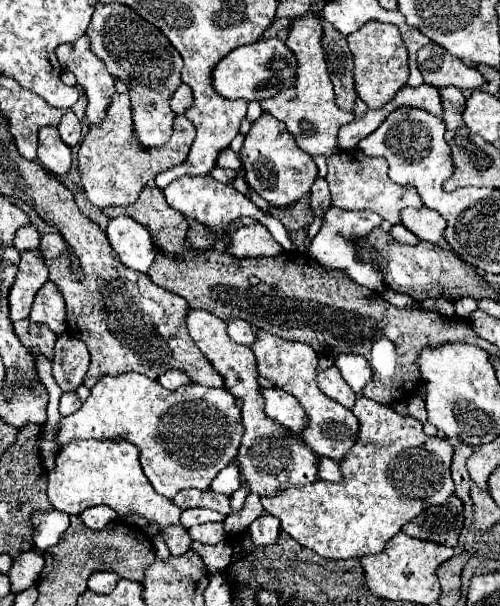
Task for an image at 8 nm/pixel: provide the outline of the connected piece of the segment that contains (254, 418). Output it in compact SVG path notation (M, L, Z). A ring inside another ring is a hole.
M191 309L191 313L187 315L187 327L195 345L201 349L201 353L211 361L211 365L223 377L225 387L231 391L231 395L235 395L243 403L241 415L243 415L245 435L243 435L237 457L241 461L241 473L245 481L249 483L251 491L257 495L277 495L279 491L289 489L293 485L317 481L319 457L313 453L313 449L301 439L301 435L269 419L263 411L257 361L251 347L231 341L225 331L227 323L207 311Z

